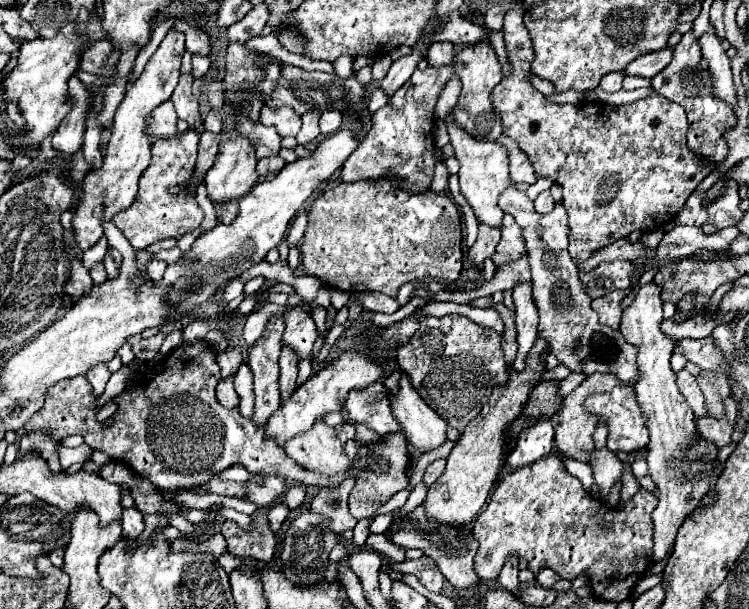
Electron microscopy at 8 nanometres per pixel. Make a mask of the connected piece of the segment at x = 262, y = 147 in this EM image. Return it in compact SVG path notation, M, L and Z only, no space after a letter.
M246 114L240 116L238 128L240 128L240 132L244 136L248 136L254 142L258 160L276 156L280 152L280 136L278 136L278 132L274 128L268 128L268 126L262 126L262 124L254 124L254 122L250 122L246 118Z

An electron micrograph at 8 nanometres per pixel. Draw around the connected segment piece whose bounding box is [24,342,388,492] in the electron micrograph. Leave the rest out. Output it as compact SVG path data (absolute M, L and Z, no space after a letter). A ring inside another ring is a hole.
M204 342L182 344L176 348L164 362L164 372L158 374L152 382L142 382L140 388L132 392L122 392L118 400L118 412L110 418L114 424L104 428L96 422L94 396L88 388L84 376L74 376L54 384L44 406L24 424L24 430L46 430L52 432L54 440L62 440L72 434L82 434L84 442L100 452L106 452L112 460L126 464L132 472L152 480L160 490L192 490L196 484L206 482L224 468L232 464L244 464L252 474L276 474L286 480L296 480L306 486L328 488L342 484L348 476L354 480L360 476L360 470L372 470L376 474L388 472L388 464L372 456L368 446L358 446L354 440L344 445L346 456L350 460L348 470L358 466L358 472L324 476L310 472L296 464L286 452L270 438L266 438L266 428L254 426L252 420L240 416L240 410L226 410L216 404L214 390L220 382L220 368L214 360L214 350Z

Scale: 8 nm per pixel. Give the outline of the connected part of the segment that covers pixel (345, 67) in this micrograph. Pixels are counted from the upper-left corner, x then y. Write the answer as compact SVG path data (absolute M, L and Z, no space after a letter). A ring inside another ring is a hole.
M342 55L333 62L335 73L342 77L347 78L352 74L354 59L348 55Z

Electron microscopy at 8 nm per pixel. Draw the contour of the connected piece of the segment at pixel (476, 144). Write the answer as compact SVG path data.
M450 116L446 118L446 126L448 126L450 144L454 146L454 152L456 152L454 156L460 162L460 172L458 172L460 192L464 194L464 198L468 200L468 204L472 206L476 218L482 224L500 226L504 212L498 208L498 196L500 196L500 192L504 192L504 188L508 186L508 182L512 182L510 174L508 174L508 150L502 144L498 144L498 142L474 140Z

